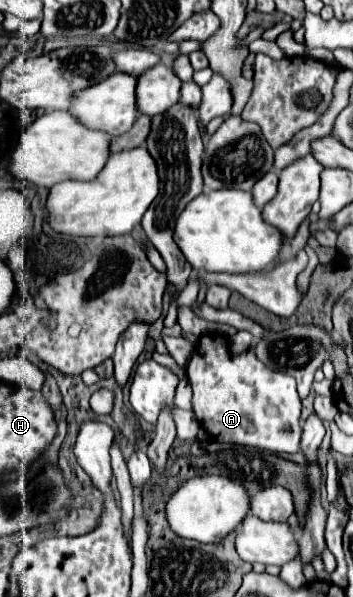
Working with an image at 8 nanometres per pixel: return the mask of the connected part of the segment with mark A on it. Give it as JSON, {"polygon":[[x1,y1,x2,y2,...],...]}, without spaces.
{"polygon":[[203,335,187,363,187,379,193,389,193,413,197,421,221,443,259,447,273,453,297,453,301,441,301,401,295,379,267,371,253,351,231,355,219,335]]}

